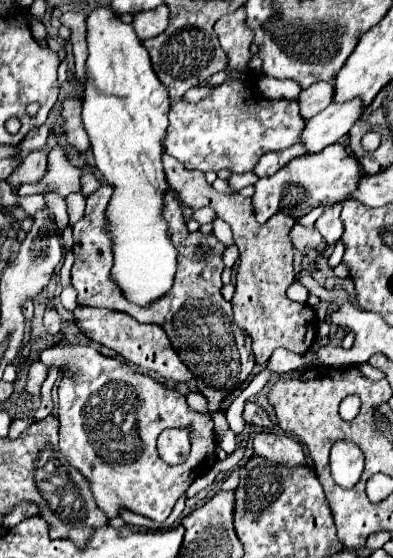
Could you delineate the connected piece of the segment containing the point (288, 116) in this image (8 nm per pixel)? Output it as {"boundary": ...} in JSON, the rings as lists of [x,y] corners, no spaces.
{"boundary":[[[247,69],[239,80],[229,80],[213,90],[211,96],[197,104],[189,104],[185,100],[173,102],[169,110],[169,128],[167,128],[167,138],[165,138],[165,152],[177,158],[179,162],[185,164],[185,168],[195,168],[201,172],[219,172],[223,168],[229,168],[235,174],[251,172],[259,158],[265,152],[273,150],[285,150],[289,146],[295,146],[299,142],[299,132],[303,132],[305,118],[299,112],[299,102],[297,100],[287,100],[285,102],[273,102],[259,94],[256,88],[255,79]]]}

